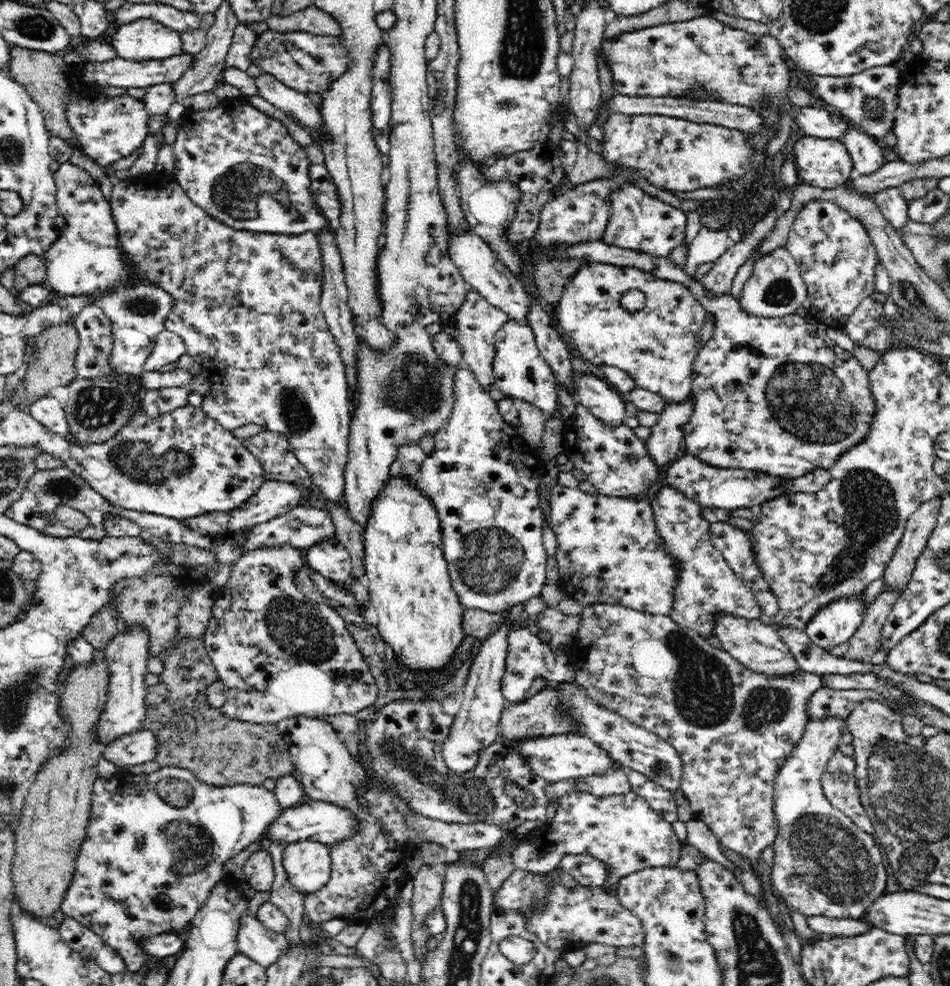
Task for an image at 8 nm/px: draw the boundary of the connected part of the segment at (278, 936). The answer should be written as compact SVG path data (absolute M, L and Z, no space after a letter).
M242 914L237 932L237 951L258 964L268 968L280 956L284 956L291 944L284 933L276 933L265 928L259 920L250 915Z

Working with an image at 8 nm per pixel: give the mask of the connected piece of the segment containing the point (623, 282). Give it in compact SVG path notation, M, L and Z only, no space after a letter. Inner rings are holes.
M586 263L582 265L580 269L577 269L573 276L565 283L564 292L561 293L556 310L556 320L558 320L556 326L562 326L562 330L568 334L568 338L570 338L572 344L574 344L574 348L580 352L585 360L591 362L595 367L608 365L620 368L620 370L627 372L632 377L632 380L635 381L635 385L638 388L648 390L654 395L660 396L666 404L687 402L688 398L692 395L692 364L696 355L700 352L700 349L705 345L700 341L699 332L708 314L700 304L700 301L696 300L696 297L691 293L691 289L682 281L664 280L663 277L655 276L654 273L644 272L643 269L636 268L635 266L628 267L627 265ZM630 290L640 290L645 294L644 308L641 308L639 311L630 312L624 309L622 303L620 303L620 298Z

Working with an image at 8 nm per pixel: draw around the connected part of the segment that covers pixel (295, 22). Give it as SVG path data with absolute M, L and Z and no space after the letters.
M312 5L292 15L280 16L272 13L265 23L268 28L278 32L302 31L315 36L340 37L342 27L340 23L324 10Z

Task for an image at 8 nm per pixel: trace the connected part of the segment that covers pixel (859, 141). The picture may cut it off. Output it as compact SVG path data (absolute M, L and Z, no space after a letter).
M849 126L848 132L846 136L842 136L840 138L850 153L852 162L853 162L853 170L855 175L863 175L863 174L872 174L875 170L878 170L884 164L884 158L882 157L882 148L876 140L871 137L868 133L865 133L861 129L858 129L856 126Z

